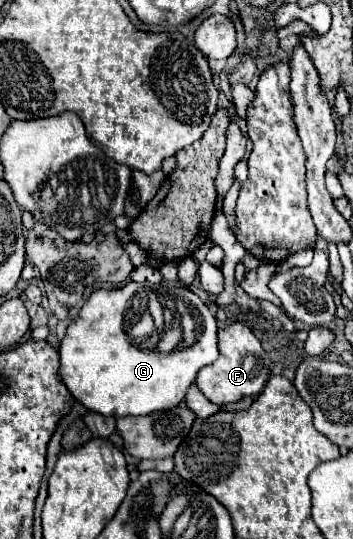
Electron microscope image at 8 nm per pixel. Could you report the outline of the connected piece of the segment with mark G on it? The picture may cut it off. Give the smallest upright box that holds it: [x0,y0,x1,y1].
[58,281,216,417]

